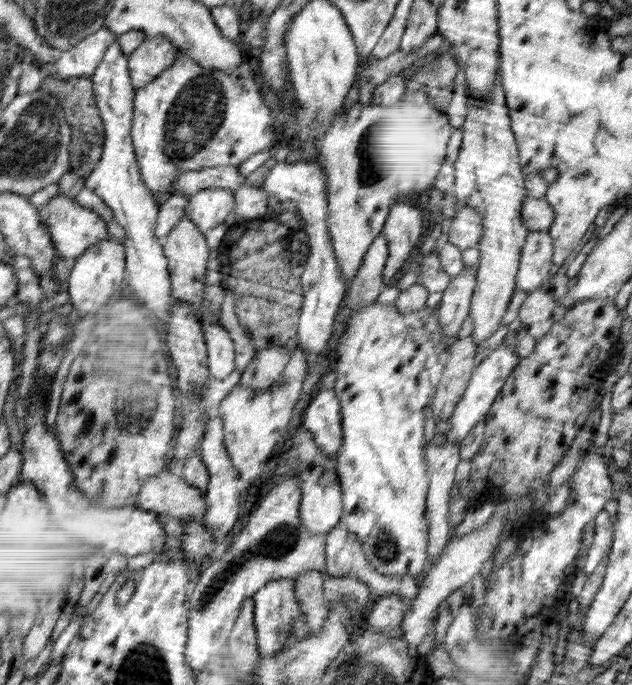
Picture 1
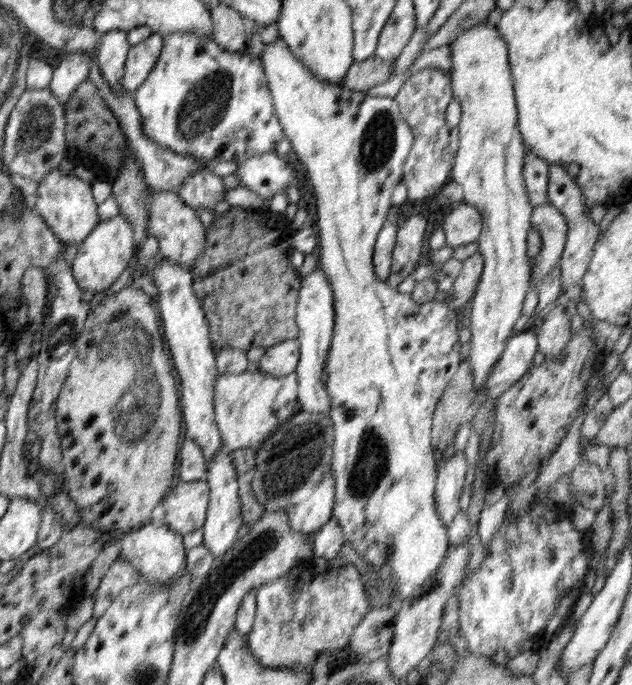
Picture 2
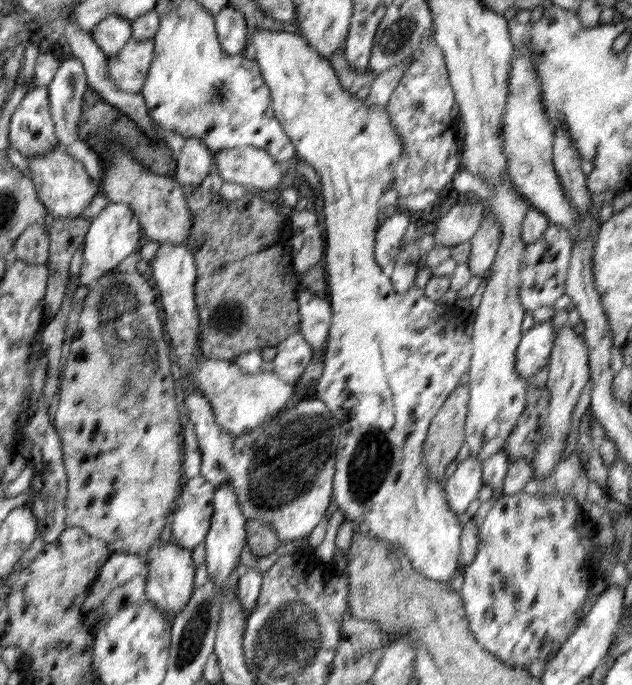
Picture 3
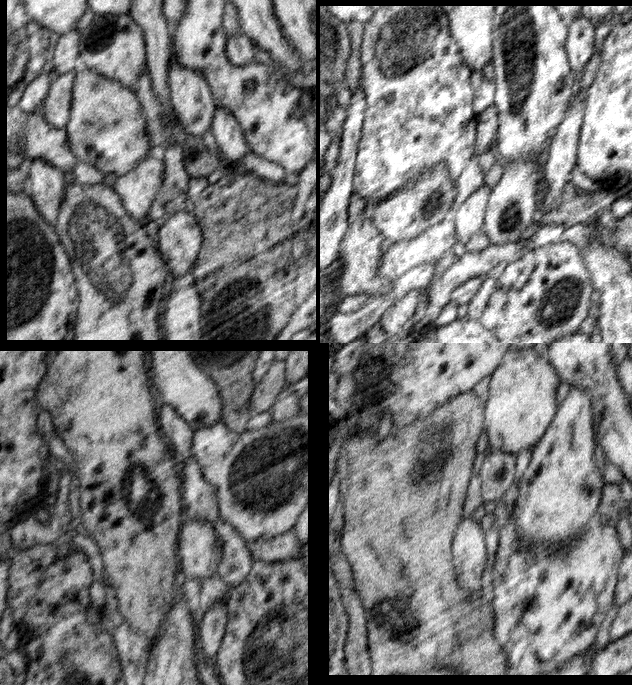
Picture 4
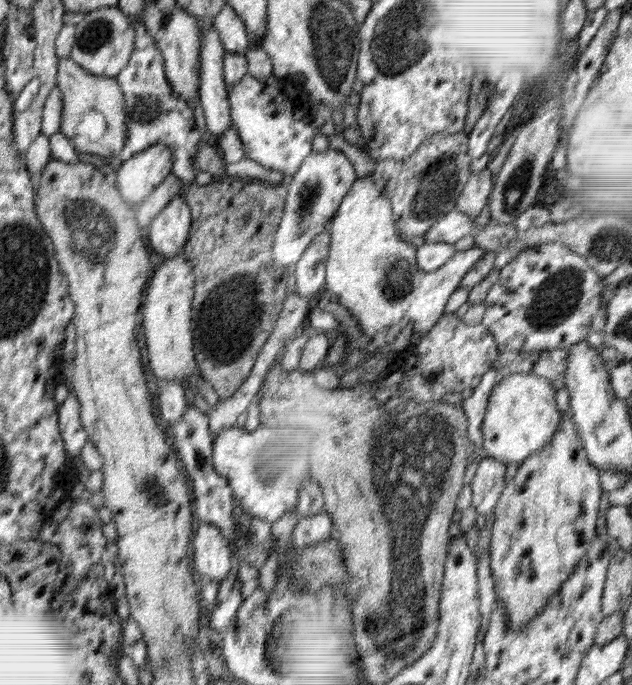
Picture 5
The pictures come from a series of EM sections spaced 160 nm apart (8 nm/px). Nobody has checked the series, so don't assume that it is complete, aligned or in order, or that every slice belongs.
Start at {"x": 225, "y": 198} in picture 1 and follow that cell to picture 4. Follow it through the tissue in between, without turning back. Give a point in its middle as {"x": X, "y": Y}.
{"x": 192, "y": 100}

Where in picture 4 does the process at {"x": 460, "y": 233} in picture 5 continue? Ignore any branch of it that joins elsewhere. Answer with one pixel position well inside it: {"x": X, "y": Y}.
{"x": 438, "y": 241}

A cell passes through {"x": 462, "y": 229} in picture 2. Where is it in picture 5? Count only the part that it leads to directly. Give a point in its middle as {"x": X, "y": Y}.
{"x": 476, "y": 194}

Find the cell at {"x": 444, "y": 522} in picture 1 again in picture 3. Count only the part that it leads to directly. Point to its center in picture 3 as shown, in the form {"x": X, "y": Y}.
{"x": 464, "y": 487}

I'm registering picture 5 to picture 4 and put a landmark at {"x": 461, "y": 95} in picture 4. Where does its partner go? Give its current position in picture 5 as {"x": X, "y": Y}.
{"x": 457, "y": 89}

